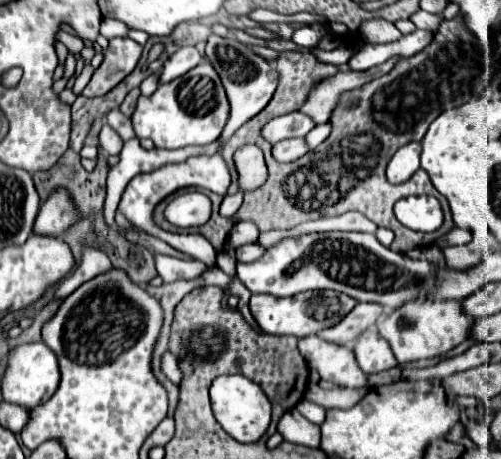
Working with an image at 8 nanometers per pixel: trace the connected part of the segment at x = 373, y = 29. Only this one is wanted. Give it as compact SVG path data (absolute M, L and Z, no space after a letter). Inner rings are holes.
M385 19L363 21L359 33L369 43L389 43L389 41L401 39L401 33L397 31L397 27L393 23L389 23L389 21L385 21Z

